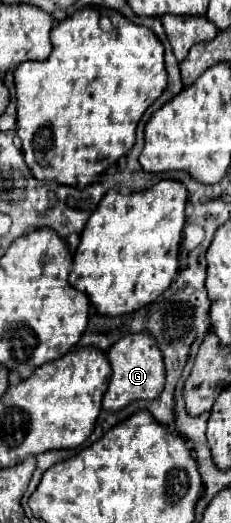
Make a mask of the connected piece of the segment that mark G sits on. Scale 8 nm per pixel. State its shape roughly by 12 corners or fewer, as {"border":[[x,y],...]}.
{"border":[[149,332],[109,348],[103,396],[115,412],[165,386],[163,356]]}

